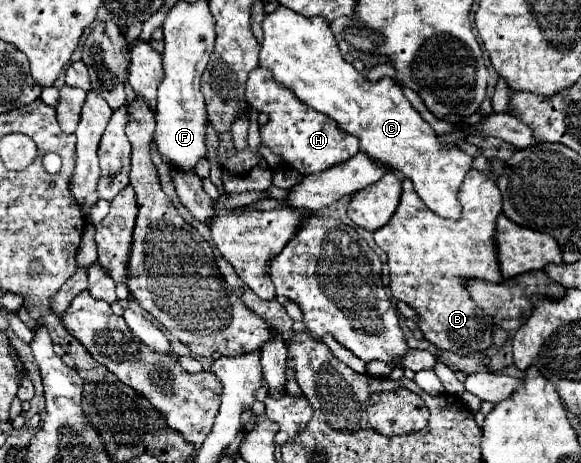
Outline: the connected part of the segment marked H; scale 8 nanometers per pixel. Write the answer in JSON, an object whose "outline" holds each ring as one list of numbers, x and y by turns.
{"outline":[[275,82,271,84,271,118,267,126,259,128,259,132,263,144,303,176,331,168,359,152,359,138,343,132,335,120,307,108,307,104,299,102,291,92,287,92,287,88]]}

